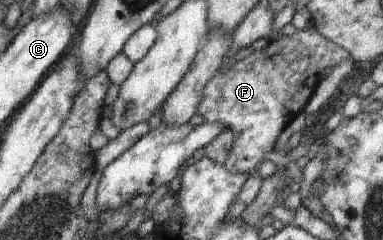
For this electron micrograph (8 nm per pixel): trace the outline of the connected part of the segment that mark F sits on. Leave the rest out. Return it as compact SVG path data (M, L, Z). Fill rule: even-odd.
M304 29L291 36L279 33L265 49L256 50L254 54L233 63L222 73L217 72L205 85L201 102L196 108L197 113L201 114L207 123L225 123L236 136L231 154L223 164L229 172L249 175L257 170L265 160L263 156L275 148L283 128L304 110L322 77L320 73L337 66L342 60L352 60L348 50L319 34L317 29Z

